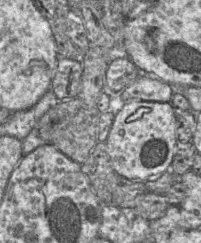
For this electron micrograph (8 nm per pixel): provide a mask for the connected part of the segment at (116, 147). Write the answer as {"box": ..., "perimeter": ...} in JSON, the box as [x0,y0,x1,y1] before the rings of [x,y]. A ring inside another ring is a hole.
{"box":[105,101,177,181],"perimeter":[[[127,101],[115,114],[105,141],[117,175],[146,181],[170,170],[177,143],[176,114],[170,102]]]}

